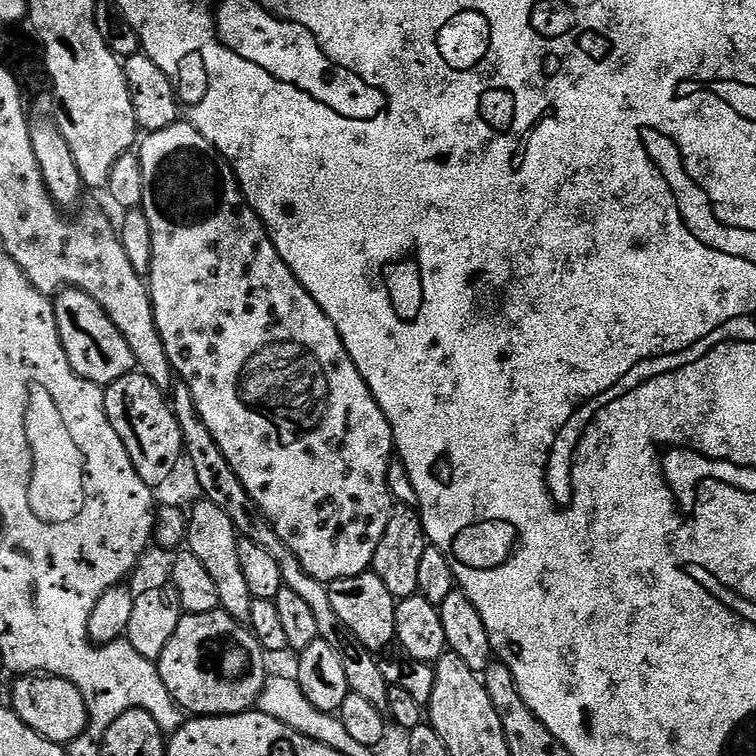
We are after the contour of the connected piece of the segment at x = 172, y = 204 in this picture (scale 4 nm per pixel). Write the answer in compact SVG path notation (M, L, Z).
M177 122L166 126L166 130L149 132L139 141L138 155L142 162L142 209L152 231L152 261L146 275L148 296L152 300L154 322L158 326L162 346L166 346L166 358L170 358L173 373L190 390L198 414L202 422L206 422L206 430L214 434L218 450L226 454L230 470L238 474L238 480L246 486L246 492L254 498L261 514L272 523L278 538L282 538L282 542L290 546L294 558L302 562L302 570L326 585L369 571L374 550L378 550L378 542L382 542L382 534L386 534L386 522L394 507L388 489L388 467L394 459L394 445L392 427L386 414L382 414L374 394L366 386L362 374L358 374L358 366L354 366L350 354L346 354L346 346L334 322L326 318L318 302L306 294L286 262L282 262L264 223L240 189L232 166L220 157L210 142L206 142L206 138L202 138L202 134L198 134L196 127L187 122Z

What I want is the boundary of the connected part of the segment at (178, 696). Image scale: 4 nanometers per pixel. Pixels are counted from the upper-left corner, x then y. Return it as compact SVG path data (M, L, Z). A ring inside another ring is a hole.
M222 610L206 614L185 614L178 622L178 630L174 630L174 638L166 642L166 650L162 650L158 667L162 674L162 682L166 682L166 690L170 690L176 703L185 713L193 717L201 716L237 716L243 712L253 711L257 707L260 695L267 682L270 669L264 665L266 653L255 636L241 621L235 620Z

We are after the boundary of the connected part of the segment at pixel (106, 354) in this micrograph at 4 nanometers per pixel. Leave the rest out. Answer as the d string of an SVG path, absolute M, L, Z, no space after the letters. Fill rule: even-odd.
M66 288L54 296L56 321L60 331L60 341L66 350L66 358L70 358L70 366L74 374L86 378L90 382L107 386L113 384L118 378L137 371L136 355L130 350L130 342L122 338L118 326L110 322L106 310L77 288Z

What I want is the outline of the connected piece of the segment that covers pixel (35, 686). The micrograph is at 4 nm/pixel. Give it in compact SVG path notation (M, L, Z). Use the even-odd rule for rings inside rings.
M24 674L12 688L10 707L30 730L61 746L72 744L88 729L88 707L81 685L43 674Z

